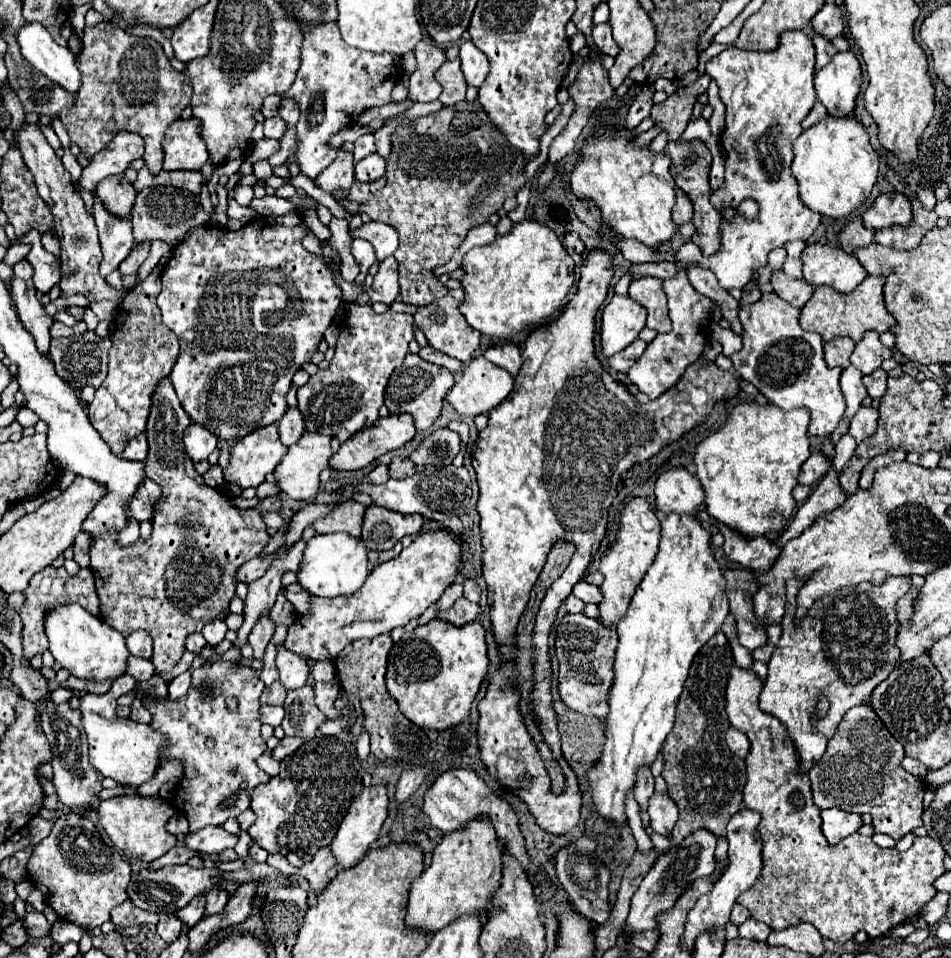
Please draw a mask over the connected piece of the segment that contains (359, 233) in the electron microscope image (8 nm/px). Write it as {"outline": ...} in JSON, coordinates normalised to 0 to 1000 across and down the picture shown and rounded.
{"outline":[[[390,231],[390,233],[380,235],[377,239],[367,239],[367,245],[371,249],[373,247],[380,247],[380,249],[384,249],[384,252],[388,252],[392,256],[394,266],[396,266],[396,272],[388,279],[388,283],[386,283],[388,287],[394,287],[396,281],[399,281],[399,277],[401,277],[401,272],[405,268],[413,266],[415,260],[417,260],[417,243],[415,243],[413,237],[409,237],[405,233]]]}

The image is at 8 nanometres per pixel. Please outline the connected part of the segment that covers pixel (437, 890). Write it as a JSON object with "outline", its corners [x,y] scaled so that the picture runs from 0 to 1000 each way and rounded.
{"outline":[[[510,853],[495,857],[489,865],[481,865],[481,870],[470,870],[455,886],[451,905],[432,924],[428,968],[455,974],[489,953],[512,953],[518,930],[527,922],[527,905],[527,882]]]}

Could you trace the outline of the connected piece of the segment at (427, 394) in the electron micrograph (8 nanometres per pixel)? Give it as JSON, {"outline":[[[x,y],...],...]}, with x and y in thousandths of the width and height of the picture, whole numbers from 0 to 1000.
{"outline":[[[428,368],[426,377],[411,389],[405,406],[405,423],[411,433],[430,431],[436,437],[438,448],[451,448],[466,427],[468,410],[476,404],[476,389],[468,383],[445,377],[436,368]]]}

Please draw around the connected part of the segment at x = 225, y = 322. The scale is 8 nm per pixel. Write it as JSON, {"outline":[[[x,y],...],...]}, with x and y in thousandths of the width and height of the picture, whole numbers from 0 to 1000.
{"outline":[[[306,220],[298,227],[281,227],[281,229],[270,227],[251,241],[241,241],[239,237],[226,237],[226,235],[203,237],[199,243],[195,243],[192,252],[186,254],[178,275],[174,277],[174,281],[169,285],[171,302],[169,302],[169,308],[165,310],[165,318],[169,320],[171,337],[188,352],[188,358],[190,358],[190,368],[188,368],[188,375],[186,375],[182,389],[180,389],[180,402],[184,404],[184,410],[186,410],[188,419],[192,421],[192,427],[199,431],[201,439],[216,444],[222,452],[226,452],[232,458],[258,456],[260,452],[264,452],[264,448],[272,448],[272,446],[279,446],[283,442],[291,442],[300,433],[300,429],[302,429],[300,412],[306,404],[306,396],[308,396],[310,387],[314,387],[314,383],[329,373],[335,356],[340,354],[340,346],[348,339],[348,335],[350,335],[350,331],[352,331],[352,327],[361,314],[361,306],[350,291],[350,285],[354,285],[356,277],[359,277],[354,262],[350,258],[346,258],[342,252],[340,266],[346,266],[352,270],[352,281],[348,281],[346,275],[340,272],[340,268],[325,264],[317,258],[317,249],[323,243],[325,243],[325,239],[317,233],[317,224],[310,220]]]}

